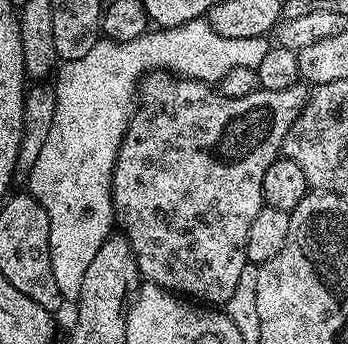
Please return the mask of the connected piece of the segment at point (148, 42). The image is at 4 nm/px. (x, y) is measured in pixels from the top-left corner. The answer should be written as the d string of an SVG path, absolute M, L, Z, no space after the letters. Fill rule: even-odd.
M200 18L188 21L179 27L147 29L140 37L136 37L136 41L124 41L123 43L99 41L95 47L88 49L88 53L84 53L84 57L65 60L57 68L56 76L58 75L58 81L54 81L52 85L56 93L56 113L52 117L52 129L48 129L48 138L44 140L44 149L40 149L40 157L36 157L36 165L32 165L28 180L28 186L30 186L28 187L29 194L33 195L36 201L40 201L40 205L44 205L44 209L48 213L48 221L50 222L50 254L55 257L61 257L61 255L89 257L96 253L96 249L100 249L100 245L104 245L106 239L110 238L112 234L110 226L115 226L116 223L114 195L110 191L112 177L114 176L114 162L118 159L118 150L122 145L122 138L125 137L126 130L130 125L130 119L134 116L136 100L140 95L140 80L143 77L159 69L165 69L167 72L177 73L179 76L188 79L198 79L202 83L217 85L224 77L224 73L229 73L231 69L256 69L260 65L261 59L268 54L268 49L271 46L271 40L264 35L260 37L220 37L220 33L216 33L216 29L212 29L212 25L206 22L205 18Z

